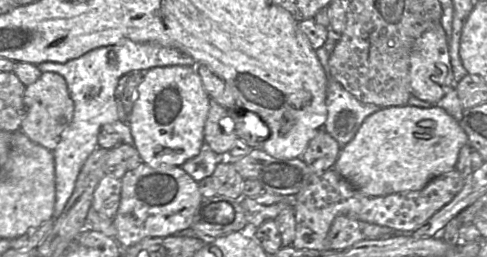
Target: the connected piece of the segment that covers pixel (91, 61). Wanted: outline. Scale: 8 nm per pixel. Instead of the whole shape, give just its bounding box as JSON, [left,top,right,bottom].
[38,40,197,217]

